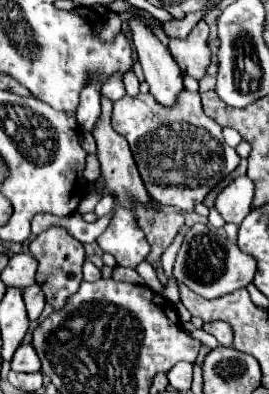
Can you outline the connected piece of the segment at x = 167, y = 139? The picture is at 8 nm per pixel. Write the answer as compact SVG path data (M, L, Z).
M183 90L179 94L177 102L179 104L175 108L163 108L155 102L155 98L151 94L137 94L135 98L125 96L123 100L117 100L113 104L111 122L113 122L113 128L129 142L133 158L139 168L139 174L141 174L151 198L163 206L175 206L175 208L191 212L193 206L197 202L201 202L211 188L215 188L229 172L233 172L237 168L241 158L235 152L235 148L225 144L223 134L221 134L221 126L205 116L205 112L201 108L199 92Z

